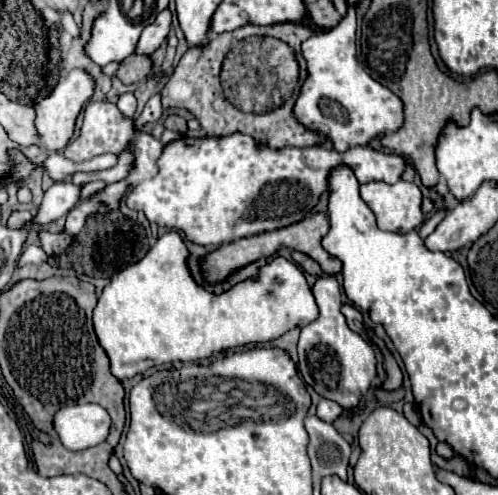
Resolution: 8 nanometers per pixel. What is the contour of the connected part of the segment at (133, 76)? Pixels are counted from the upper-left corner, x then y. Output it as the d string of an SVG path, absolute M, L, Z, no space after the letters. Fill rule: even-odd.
M133 53L129 57L125 57L121 63L119 63L119 69L117 69L117 77L125 83L125 85L131 85L131 83L137 83L137 81L143 81L153 69L153 61L151 61L151 55L143 55L143 53Z

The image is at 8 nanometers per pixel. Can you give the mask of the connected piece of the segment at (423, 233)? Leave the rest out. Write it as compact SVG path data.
M439 211L437 215L433 215L429 221L425 221L419 229L417 229L417 233L419 233L419 237L421 239L425 239L425 237L429 237L433 231L435 231L435 227L439 225L439 221L445 217L445 211Z

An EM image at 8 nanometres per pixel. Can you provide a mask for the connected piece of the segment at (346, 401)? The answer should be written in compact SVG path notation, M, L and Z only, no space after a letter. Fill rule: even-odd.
M331 275L317 277L313 285L313 295L319 305L319 317L301 327L297 353L299 353L299 373L303 381L315 389L325 399L337 401L341 407L355 407L359 399L369 389L373 377L375 377L375 351L371 345L361 339L357 333L353 333L347 327L347 321L343 317L341 309L341 285Z

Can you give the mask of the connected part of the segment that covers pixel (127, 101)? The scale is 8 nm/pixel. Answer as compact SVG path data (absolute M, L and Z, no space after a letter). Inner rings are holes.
M123 93L117 101L117 107L127 115L127 117L133 117L133 111L135 111L135 97L133 93Z

